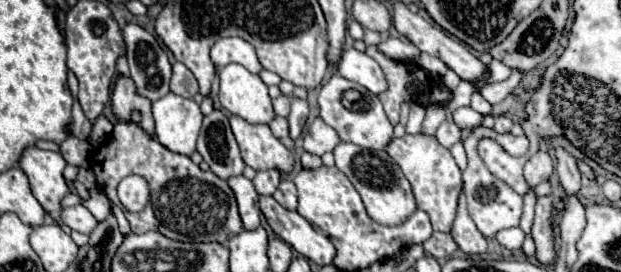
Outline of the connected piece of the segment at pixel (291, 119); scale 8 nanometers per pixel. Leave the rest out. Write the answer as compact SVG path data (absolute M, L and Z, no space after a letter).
M292 96L292 112L288 116L288 124L290 124L290 136L292 138L298 138L304 124L306 124L306 118L308 118L308 102L302 100L302 98L296 98Z

